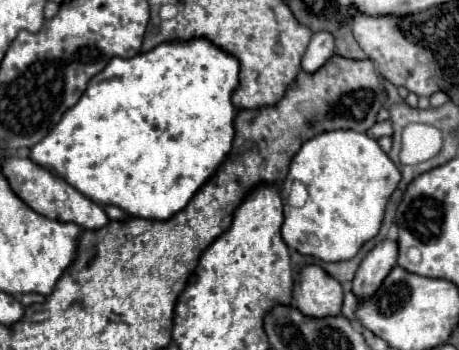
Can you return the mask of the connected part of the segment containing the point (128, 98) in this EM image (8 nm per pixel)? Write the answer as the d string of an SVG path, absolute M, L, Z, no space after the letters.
M207 39L161 43L133 59L115 57L89 81L77 105L29 149L29 159L99 205L117 205L131 217L167 221L189 203L229 153L235 137L231 93L237 85L239 61Z

